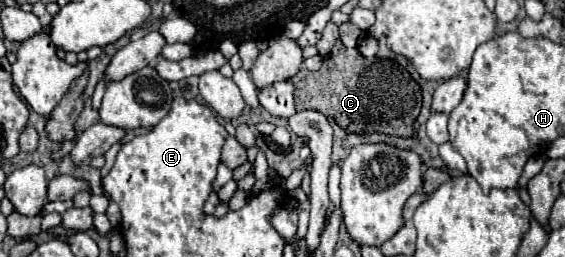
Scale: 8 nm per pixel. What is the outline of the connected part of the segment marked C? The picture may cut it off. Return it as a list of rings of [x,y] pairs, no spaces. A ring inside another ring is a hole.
[[[341,40],[335,42],[331,54],[323,60],[321,70],[309,72],[307,68],[301,68],[291,80],[295,84],[295,108],[297,112],[305,108],[313,108],[323,112],[329,118],[335,118],[337,124],[343,128],[349,128],[349,132],[385,132],[393,136],[409,138],[413,136],[413,122],[419,116],[421,110],[421,88],[411,78],[407,70],[381,70],[381,64],[375,64],[375,60],[365,58],[359,48],[347,48]]]

